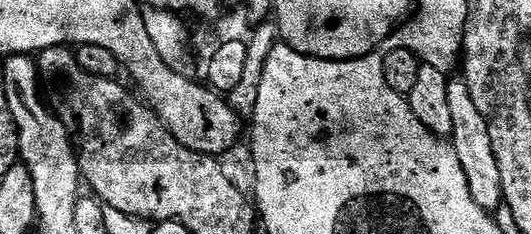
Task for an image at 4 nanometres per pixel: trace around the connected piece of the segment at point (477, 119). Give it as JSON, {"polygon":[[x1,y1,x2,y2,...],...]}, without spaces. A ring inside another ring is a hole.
{"polygon":[[464,78,449,79,447,101,451,104,451,129,453,130,451,142,455,155,459,157,459,165,463,165,463,173,467,176,467,187,471,189,471,197,475,197,475,205,479,205,483,210,490,213,496,212,496,207,500,208,503,203,503,185,499,177,499,161,495,161,495,145,491,145,491,129,487,129,487,121,483,121,483,113,475,109,475,101,471,101,471,89,467,89]]}

